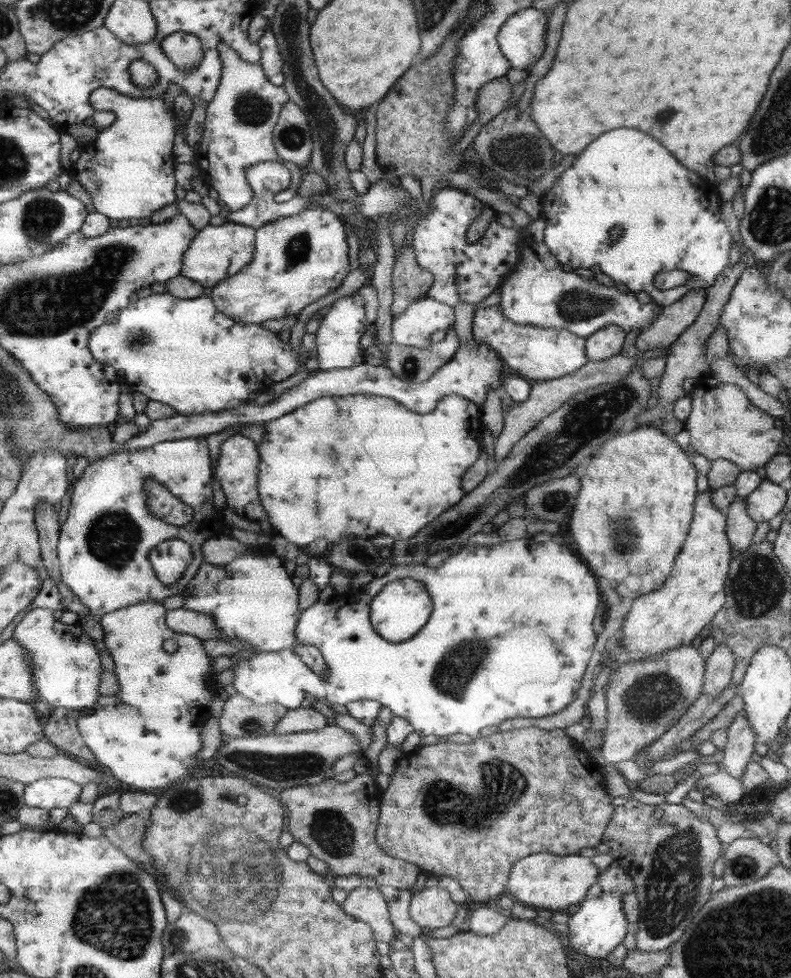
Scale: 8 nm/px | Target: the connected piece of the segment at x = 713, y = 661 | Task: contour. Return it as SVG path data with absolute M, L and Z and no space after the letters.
M716 645L712 654L705 660L703 692L717 699L731 683L735 667L735 656L726 645Z

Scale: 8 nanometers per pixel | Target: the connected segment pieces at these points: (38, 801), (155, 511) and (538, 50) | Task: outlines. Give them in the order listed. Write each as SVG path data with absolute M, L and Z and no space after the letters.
M42 778L24 786L23 804L46 810L69 808L79 800L81 789L67 778Z
M146 482L146 493L145 497L148 500L147 507L150 508L150 514L154 518L160 518L162 522L166 524L174 524L174 526L182 526L182 504L178 502L178 498L174 498L174 495L168 494L158 494L154 490L154 482Z
M531 6L519 10L500 27L500 52L514 68L532 68L542 54L547 35L548 15Z

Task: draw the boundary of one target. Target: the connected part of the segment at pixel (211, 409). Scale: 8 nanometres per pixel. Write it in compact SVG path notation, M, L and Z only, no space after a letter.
M165 291L162 294L152 293L149 296L138 298L135 304L129 303L128 307L122 310L122 313L118 314L114 322L104 323L98 326L98 328L95 328L91 332L88 348L91 355L98 362L104 363L116 371L122 370L125 376L124 381L132 392L142 392L142 394L148 396L149 400L158 400L158 402L168 404L168 406L172 406L176 410L176 414L178 415L217 413L218 411L227 411L236 408L237 406L246 404L250 394L269 390L274 384L289 379L299 370L297 352L290 342L285 343L276 333L263 328L261 324L234 322L234 319L224 316L222 312L218 312L212 300L204 294L199 296L199 298L180 299Z

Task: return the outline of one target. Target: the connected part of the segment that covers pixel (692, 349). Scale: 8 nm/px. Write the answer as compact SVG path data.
M744 262L726 266L724 272L718 276L718 280L712 286L707 288L706 303L696 320L669 346L668 354L664 354L665 370L662 376L662 381L657 387L657 394L659 399L655 407L649 408L647 414L639 414L636 416L637 426L640 424L654 424L660 426L666 414L673 412L673 404L678 398L686 395L684 391L684 380L692 378L700 380L703 377L708 377L710 374L710 364L707 362L706 343L708 337L718 328L719 318L724 312L726 302L729 300L730 293L738 278L744 271Z

